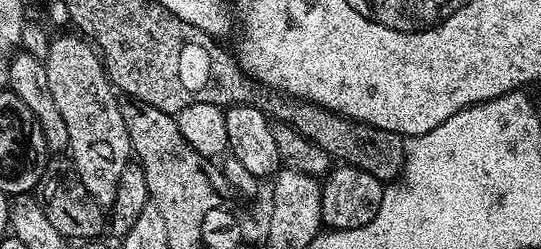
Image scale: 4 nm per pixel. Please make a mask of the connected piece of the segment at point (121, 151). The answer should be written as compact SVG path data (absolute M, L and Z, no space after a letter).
M64 34L61 38L53 37L42 61L46 76L50 80L50 93L54 95L54 104L58 104L58 112L62 112L62 120L66 120L66 129L70 132L70 155L72 154L72 162L76 165L74 173L82 180L86 192L94 196L97 204L101 208L108 208L116 199L118 184L122 180L122 168L126 168L126 164L133 157L132 145L126 132L126 120L122 120L120 98L108 80L99 53L91 41L72 34Z

